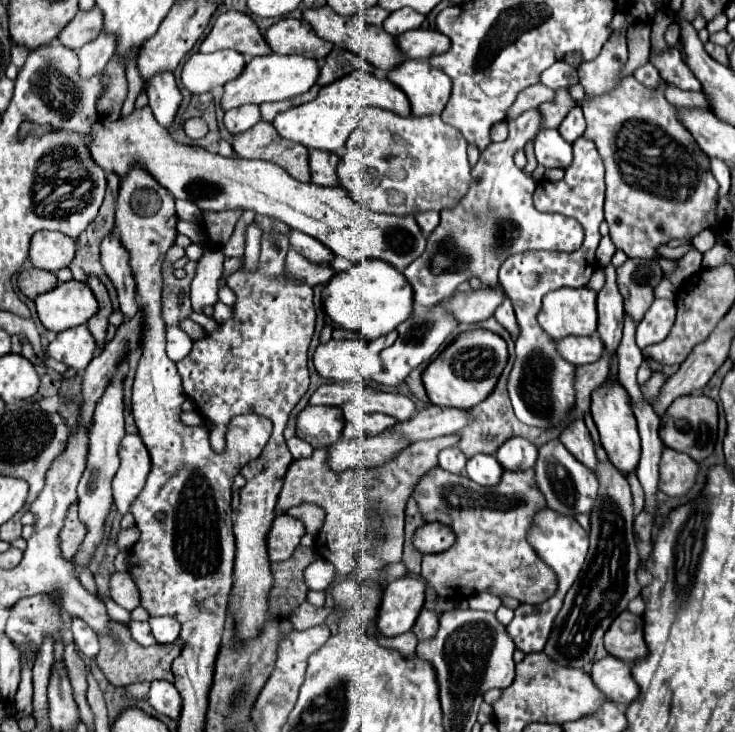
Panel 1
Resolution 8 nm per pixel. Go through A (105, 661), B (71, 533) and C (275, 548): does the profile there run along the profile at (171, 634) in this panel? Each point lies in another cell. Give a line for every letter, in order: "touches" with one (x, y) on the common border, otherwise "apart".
A: touches (165, 643)
B: apart
C: apart

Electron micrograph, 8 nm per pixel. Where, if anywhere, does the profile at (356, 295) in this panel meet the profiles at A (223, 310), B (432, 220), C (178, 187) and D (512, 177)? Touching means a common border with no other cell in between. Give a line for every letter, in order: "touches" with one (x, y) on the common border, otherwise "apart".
A: apart
B: apart
C: touches (381, 260)
D: touches (411, 288)

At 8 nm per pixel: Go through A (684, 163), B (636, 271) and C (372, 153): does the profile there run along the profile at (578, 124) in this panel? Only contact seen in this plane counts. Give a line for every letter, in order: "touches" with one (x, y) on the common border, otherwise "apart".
A: touches (583, 118)
B: apart
C: apart

